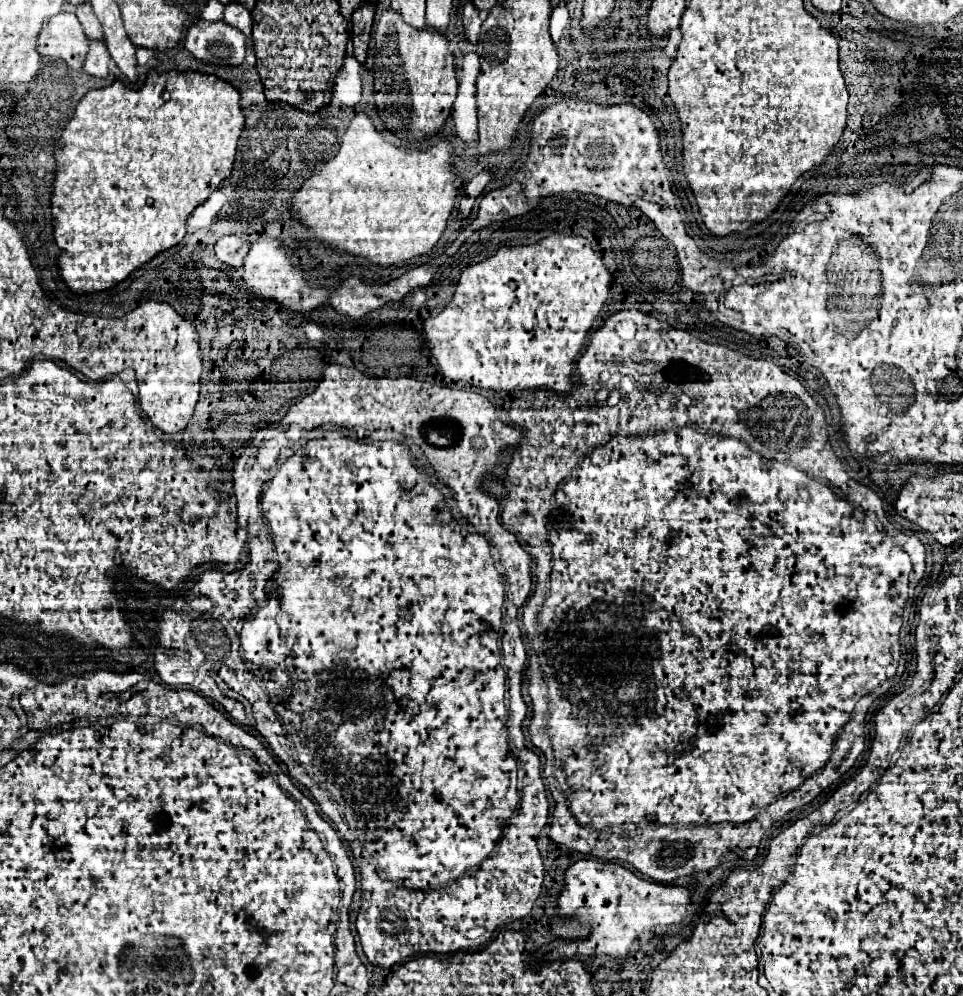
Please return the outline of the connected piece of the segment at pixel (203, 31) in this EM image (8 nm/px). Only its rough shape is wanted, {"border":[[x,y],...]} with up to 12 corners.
{"border":[[201,20],[191,24],[185,48],[199,62],[223,64],[213,42],[231,48],[235,66],[245,60],[247,38],[233,26]]}

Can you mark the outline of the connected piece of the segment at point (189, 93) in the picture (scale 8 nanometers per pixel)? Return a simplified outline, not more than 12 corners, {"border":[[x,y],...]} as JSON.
{"border":[[149,72],[55,146],[59,274],[123,282],[231,174],[239,92]]}

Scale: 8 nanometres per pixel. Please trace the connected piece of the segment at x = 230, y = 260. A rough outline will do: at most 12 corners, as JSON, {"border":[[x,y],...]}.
{"border":[[223,236],[215,244],[221,264],[239,270],[249,242]]}

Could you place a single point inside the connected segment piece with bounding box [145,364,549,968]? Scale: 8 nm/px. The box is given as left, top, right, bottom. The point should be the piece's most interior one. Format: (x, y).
(373, 571)

